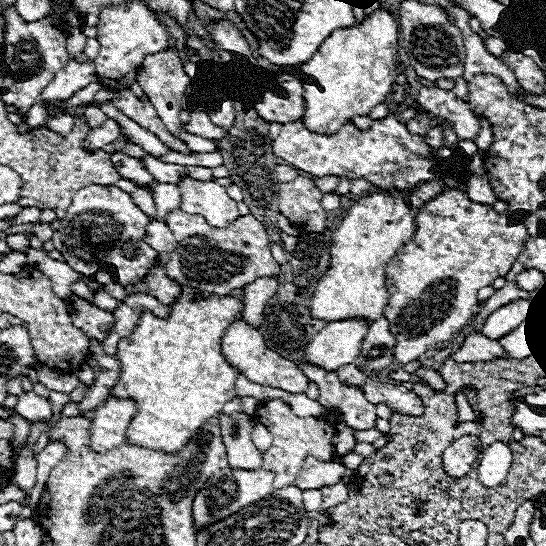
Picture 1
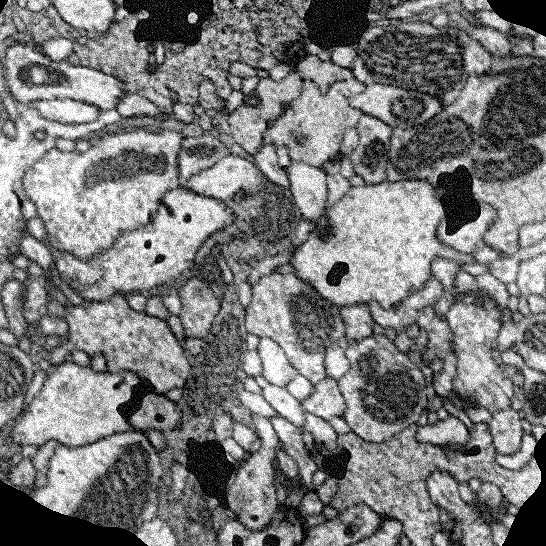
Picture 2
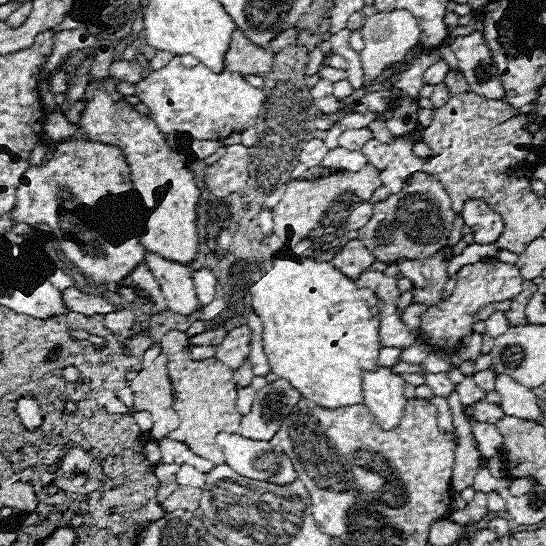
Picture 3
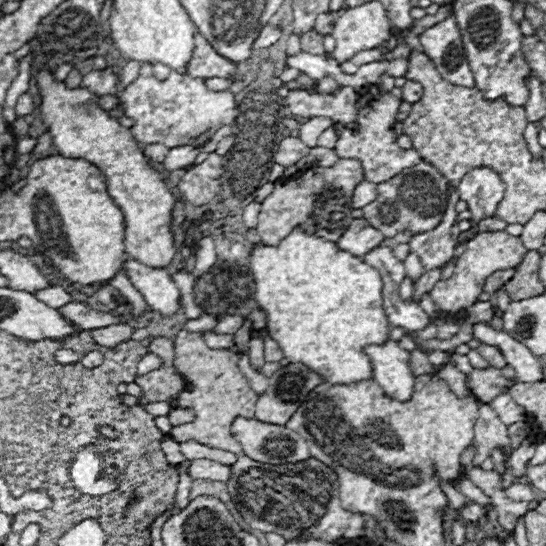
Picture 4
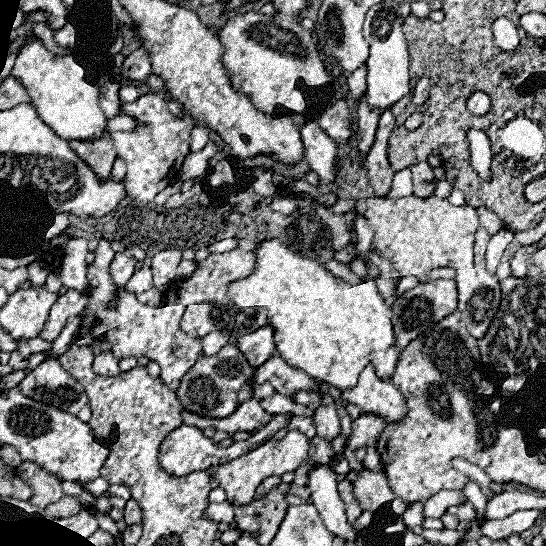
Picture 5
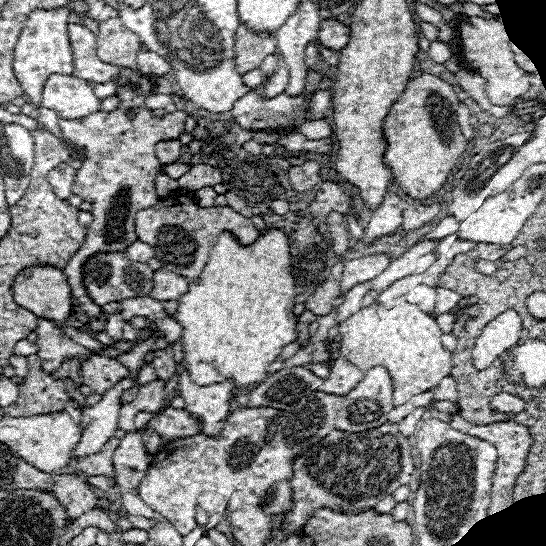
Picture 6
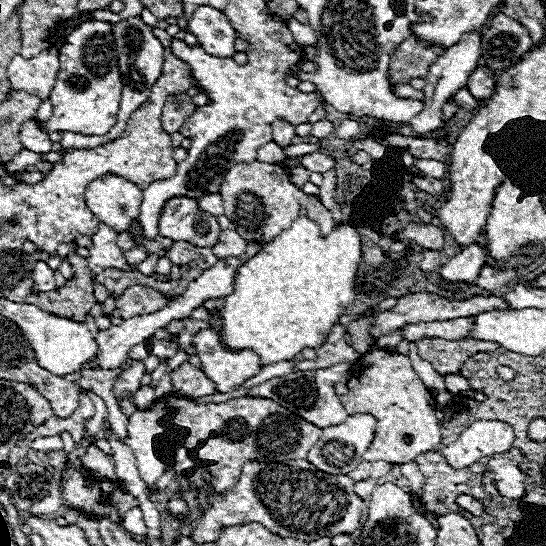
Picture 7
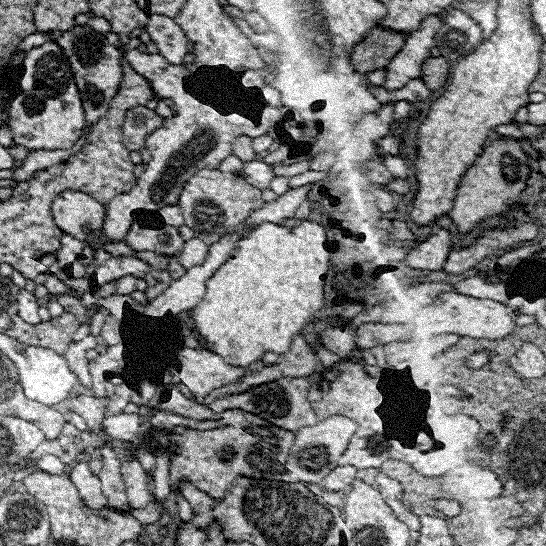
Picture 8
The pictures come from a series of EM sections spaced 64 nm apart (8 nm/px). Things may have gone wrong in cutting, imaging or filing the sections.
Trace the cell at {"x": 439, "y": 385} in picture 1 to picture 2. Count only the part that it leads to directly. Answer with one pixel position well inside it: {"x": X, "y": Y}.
{"x": 184, "y": 111}

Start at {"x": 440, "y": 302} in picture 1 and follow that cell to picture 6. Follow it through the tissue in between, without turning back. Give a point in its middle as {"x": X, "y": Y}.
{"x": 425, "y": 142}

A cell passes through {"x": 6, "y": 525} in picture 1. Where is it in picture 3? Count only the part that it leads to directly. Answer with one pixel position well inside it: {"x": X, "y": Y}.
{"x": 496, "y": 505}

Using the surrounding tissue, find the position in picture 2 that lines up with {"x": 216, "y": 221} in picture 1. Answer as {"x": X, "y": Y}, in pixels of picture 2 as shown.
{"x": 280, "y": 345}

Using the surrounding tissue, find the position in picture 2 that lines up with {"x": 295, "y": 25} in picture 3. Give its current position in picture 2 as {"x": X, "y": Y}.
{"x": 167, "y": 462}

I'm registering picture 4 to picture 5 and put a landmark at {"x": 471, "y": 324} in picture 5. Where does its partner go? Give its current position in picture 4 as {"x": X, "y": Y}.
{"x": 290, "y": 440}

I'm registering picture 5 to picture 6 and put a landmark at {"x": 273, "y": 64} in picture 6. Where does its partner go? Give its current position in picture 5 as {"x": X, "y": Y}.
{"x": 121, "y": 133}

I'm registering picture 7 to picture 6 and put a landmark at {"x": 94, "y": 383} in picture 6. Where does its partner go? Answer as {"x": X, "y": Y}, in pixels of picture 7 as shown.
{"x": 122, "y": 308}

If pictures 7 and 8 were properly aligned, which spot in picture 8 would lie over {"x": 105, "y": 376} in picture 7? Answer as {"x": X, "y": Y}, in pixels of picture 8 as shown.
{"x": 89, "y": 405}

